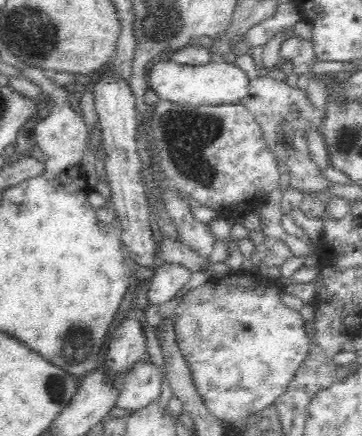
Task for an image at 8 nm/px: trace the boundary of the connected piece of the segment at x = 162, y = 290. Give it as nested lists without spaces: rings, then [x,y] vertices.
[[[168,263],[156,267],[155,273],[150,279],[149,292],[146,300],[152,303],[162,303],[172,299],[192,275],[183,263]]]

